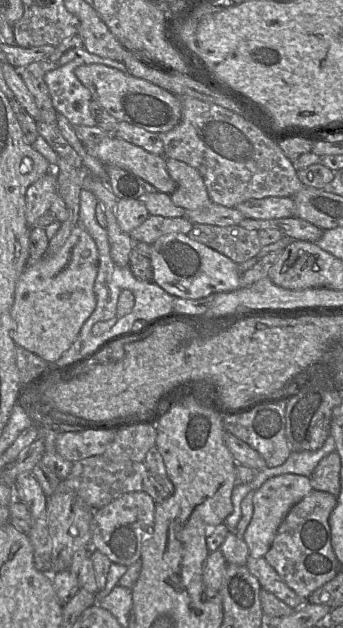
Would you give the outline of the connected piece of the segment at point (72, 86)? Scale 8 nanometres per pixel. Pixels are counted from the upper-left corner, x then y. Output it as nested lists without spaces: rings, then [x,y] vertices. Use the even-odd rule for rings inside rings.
[[[84,47],[67,64],[49,71],[44,80],[57,113],[65,116],[73,126],[96,126],[90,111],[91,92],[79,81],[75,69],[86,64],[102,64],[128,73],[123,62],[89,53]]]

